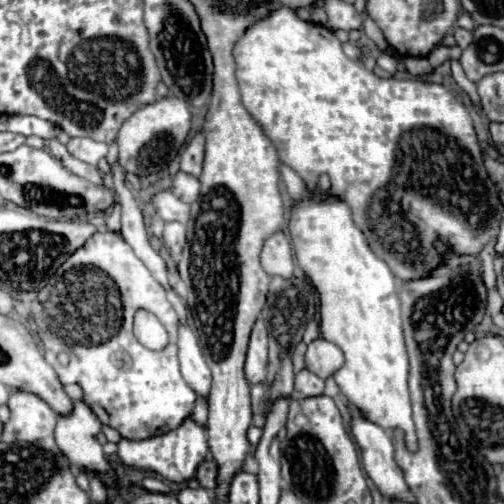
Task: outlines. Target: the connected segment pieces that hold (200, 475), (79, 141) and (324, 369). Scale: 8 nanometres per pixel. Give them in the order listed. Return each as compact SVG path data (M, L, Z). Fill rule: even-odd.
M205 460L199 468L197 468L197 482L199 482L199 486L203 486L203 488L207 488L207 490L213 490L215 488L215 476L217 476L217 466L215 466L215 462L211 462L211 460Z
M71 138L67 144L67 150L77 160L83 160L83 162L95 166L107 154L109 146L103 142L91 140L91 138Z
M317 338L309 344L305 354L305 368L309 372L315 372L319 378L325 380L335 370L339 370L341 364L343 364L343 352L335 344L323 338Z

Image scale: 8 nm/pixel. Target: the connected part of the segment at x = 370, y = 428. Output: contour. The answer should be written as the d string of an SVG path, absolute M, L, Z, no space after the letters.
M347 404L347 410L351 414L351 434L357 442L357 446L361 448L361 456L363 456L363 466L369 474L369 478L375 482L375 486L381 490L383 496L387 496L389 500L397 498L397 500L405 500L405 502L413 502L413 494L409 492L405 480L403 480L403 474L399 470L399 466L395 464L395 458L393 458L393 440L391 440L391 432L385 430L385 428L379 428L375 422L367 420L365 412L361 412L359 408L355 408L355 404Z

